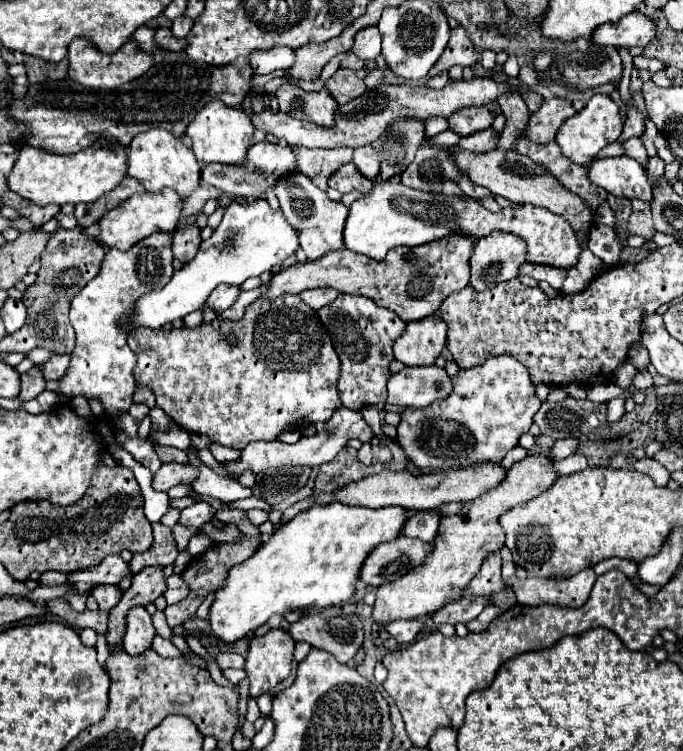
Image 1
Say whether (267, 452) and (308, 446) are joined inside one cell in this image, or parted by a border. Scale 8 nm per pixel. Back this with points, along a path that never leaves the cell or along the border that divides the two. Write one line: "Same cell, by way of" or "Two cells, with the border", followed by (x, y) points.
Same cell, by way of (288, 450)

